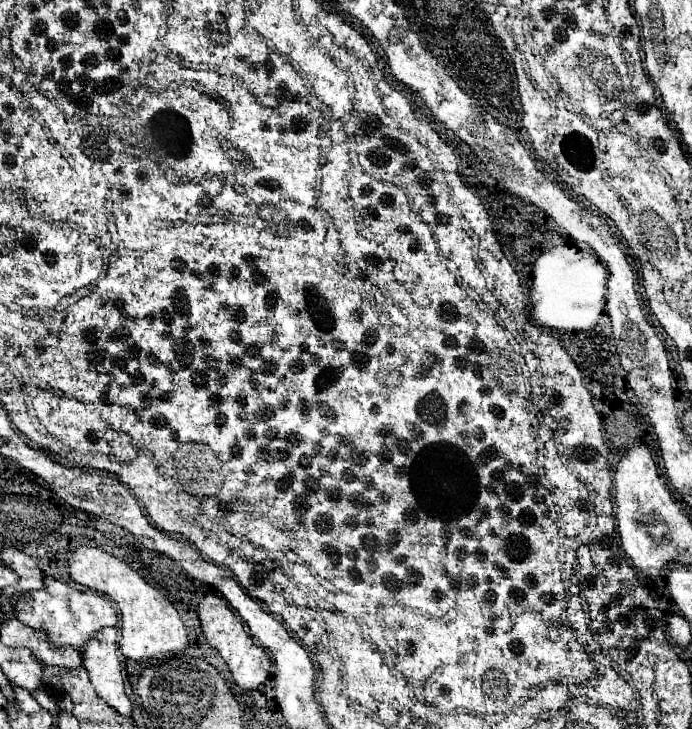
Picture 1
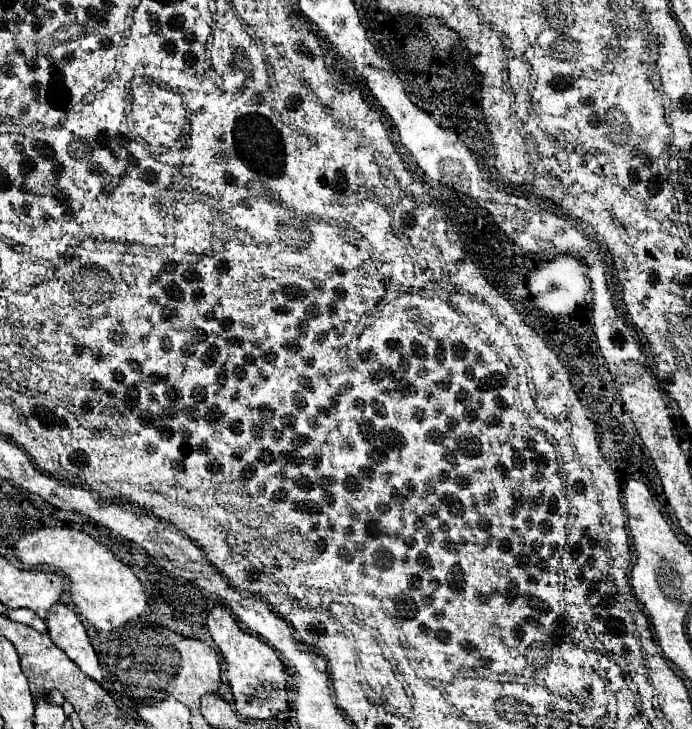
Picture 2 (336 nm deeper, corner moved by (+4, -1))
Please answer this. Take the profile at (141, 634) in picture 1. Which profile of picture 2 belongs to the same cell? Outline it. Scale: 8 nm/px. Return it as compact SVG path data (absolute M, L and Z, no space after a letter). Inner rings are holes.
M43 527L33 533L21 535L15 545L15 557L31 567L47 567L49 571L63 573L69 581L71 601L79 613L97 629L113 631L129 621L141 617L147 609L147 595L135 573L121 563L105 545L97 543L91 535L73 527Z

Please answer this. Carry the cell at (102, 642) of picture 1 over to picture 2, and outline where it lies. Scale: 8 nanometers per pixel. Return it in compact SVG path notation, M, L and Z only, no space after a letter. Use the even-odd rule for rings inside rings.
M55 603L49 609L47 621L47 633L51 641L67 653L67 657L91 679L101 683L101 667L97 661L97 655L89 643L89 637L85 633L85 627L79 619L79 615L61 603Z

